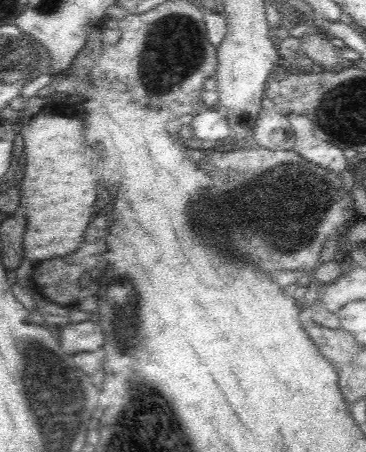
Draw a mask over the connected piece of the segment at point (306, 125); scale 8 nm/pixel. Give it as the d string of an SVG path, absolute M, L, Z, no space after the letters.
M291 113L287 117L296 137L293 152L321 169L341 175L347 164L343 150L317 139L308 116Z

